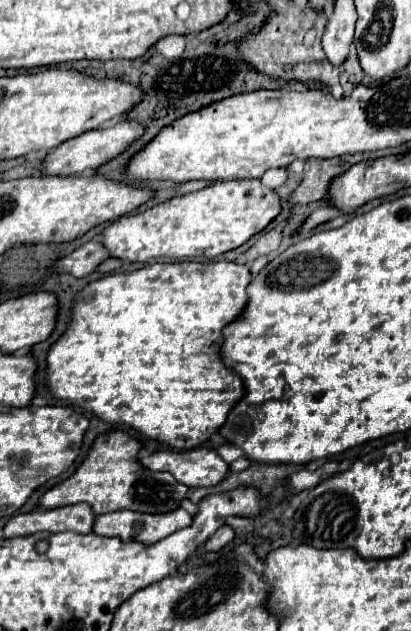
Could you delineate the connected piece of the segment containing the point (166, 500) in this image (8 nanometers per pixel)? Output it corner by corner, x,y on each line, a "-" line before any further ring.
114,430
114,432
96,436
82,464
74,470
70,478
46,490
40,496
40,506
42,508
60,508
60,506
74,504
66,500
86,500
86,504
92,506
92,512
96,516
116,512
122,508
136,510
136,512
150,512
150,514
162,514
162,512
176,510
180,502
188,496
188,488
184,484
178,484
174,476
166,472
148,470
146,474
146,468
142,468
136,458
138,450
140,450
140,444
126,432

